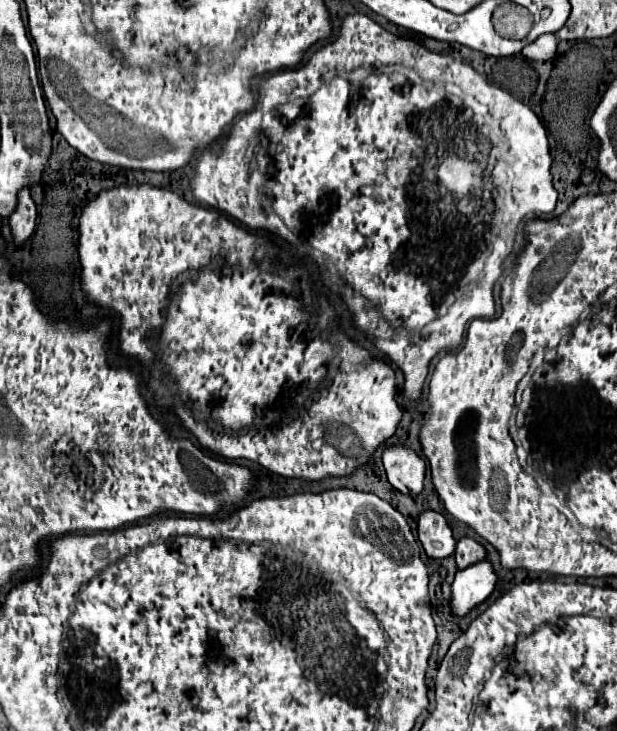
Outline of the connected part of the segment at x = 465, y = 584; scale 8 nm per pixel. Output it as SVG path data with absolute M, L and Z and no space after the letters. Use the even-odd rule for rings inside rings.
M483 560L469 570L459 570L451 584L451 612L457 618L465 618L473 608L477 608L495 588L497 576L493 566Z

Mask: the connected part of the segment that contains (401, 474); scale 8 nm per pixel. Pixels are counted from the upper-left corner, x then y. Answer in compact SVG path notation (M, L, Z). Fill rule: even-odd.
M391 446L383 452L383 466L389 484L407 496L417 496L423 490L425 460L411 448Z

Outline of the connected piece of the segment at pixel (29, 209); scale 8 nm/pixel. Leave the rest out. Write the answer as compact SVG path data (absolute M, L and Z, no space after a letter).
M21 190L17 210L9 218L9 226L11 226L11 232L13 232L13 242L15 244L23 246L31 238L31 234L35 230L35 220L37 220L35 202L31 200L29 190Z

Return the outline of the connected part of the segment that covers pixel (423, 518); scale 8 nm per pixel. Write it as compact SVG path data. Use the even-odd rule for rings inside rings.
M427 510L419 516L419 540L429 558L447 558L455 552L455 538L443 514Z

